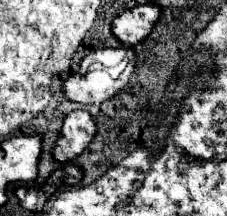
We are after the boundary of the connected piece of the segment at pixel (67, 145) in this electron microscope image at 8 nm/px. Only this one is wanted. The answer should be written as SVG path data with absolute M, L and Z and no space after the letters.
M72 111L64 119L62 137L54 145L54 159L68 163L78 157L96 137L96 119L88 111Z

